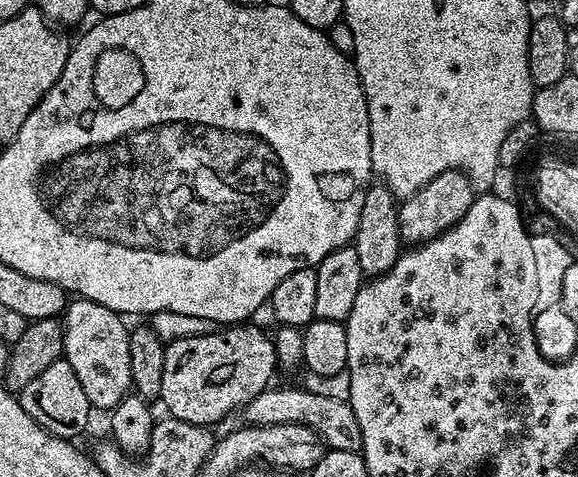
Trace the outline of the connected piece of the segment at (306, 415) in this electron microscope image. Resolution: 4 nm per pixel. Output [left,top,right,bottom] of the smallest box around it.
[242,386,362,452]

